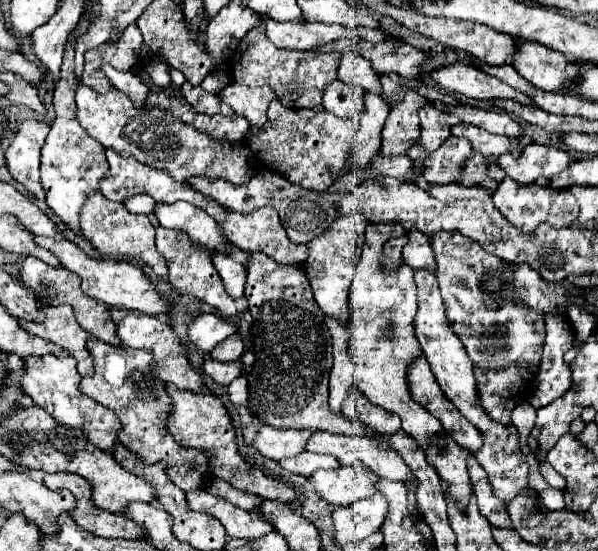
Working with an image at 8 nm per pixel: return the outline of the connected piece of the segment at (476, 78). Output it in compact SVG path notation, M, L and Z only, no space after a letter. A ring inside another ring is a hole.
M453 62L449 66L433 70L433 80L449 92L459 92L463 96L477 98L477 100L511 98L521 104L531 104L531 100L525 94L513 90L511 86L499 82L497 78L465 62Z

